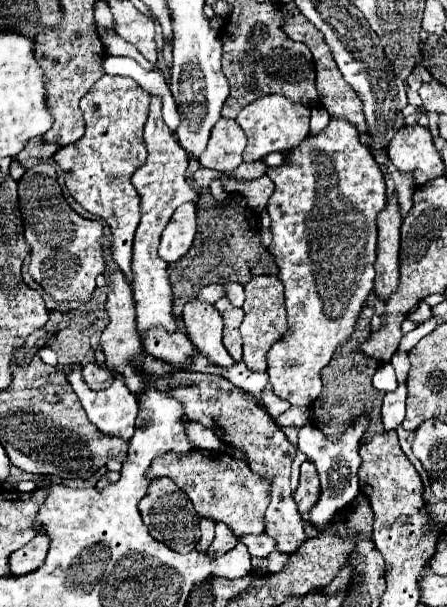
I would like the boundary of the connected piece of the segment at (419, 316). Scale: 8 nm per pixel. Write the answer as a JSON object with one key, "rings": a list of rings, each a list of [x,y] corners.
{"rings":[[[419,302],[411,312],[409,312],[409,320],[413,320],[417,326],[421,326],[423,322],[427,322],[431,318],[431,308],[425,302]]]}

